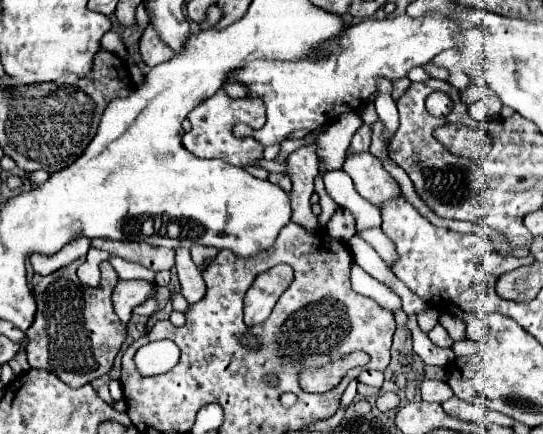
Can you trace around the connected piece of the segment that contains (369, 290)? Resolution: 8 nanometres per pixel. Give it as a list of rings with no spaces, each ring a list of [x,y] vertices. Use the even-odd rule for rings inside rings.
[[[352,262],[350,274],[352,274],[352,288],[354,288],[358,294],[364,294],[364,296],[374,298],[378,304],[384,304],[384,308],[390,308],[392,312],[396,312],[396,310],[402,306],[400,298],[398,298],[394,292],[390,292],[384,284],[376,282],[376,280],[374,280],[370,274],[366,274],[356,262]]]

